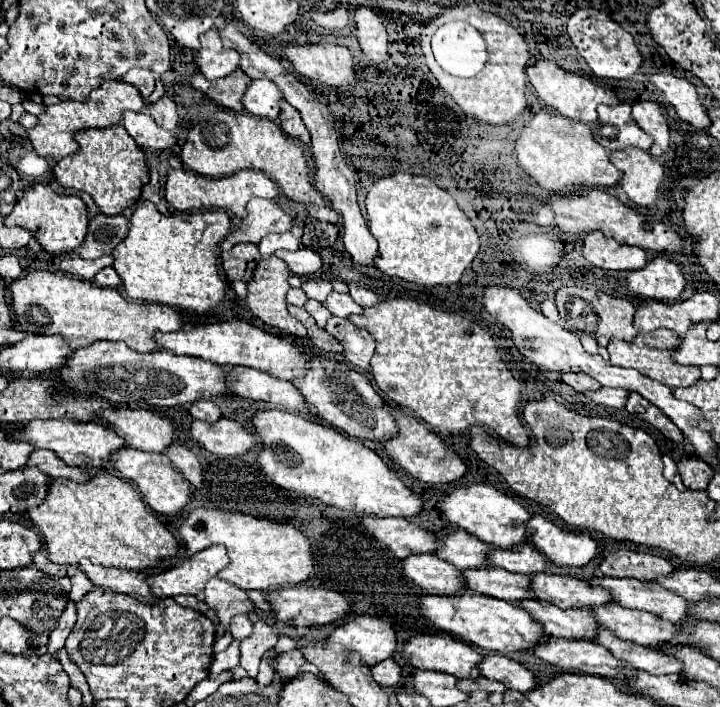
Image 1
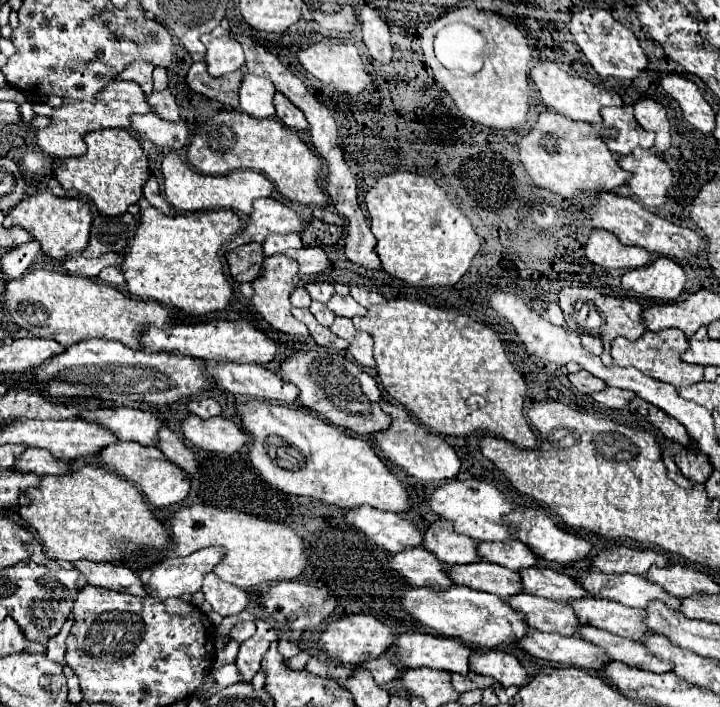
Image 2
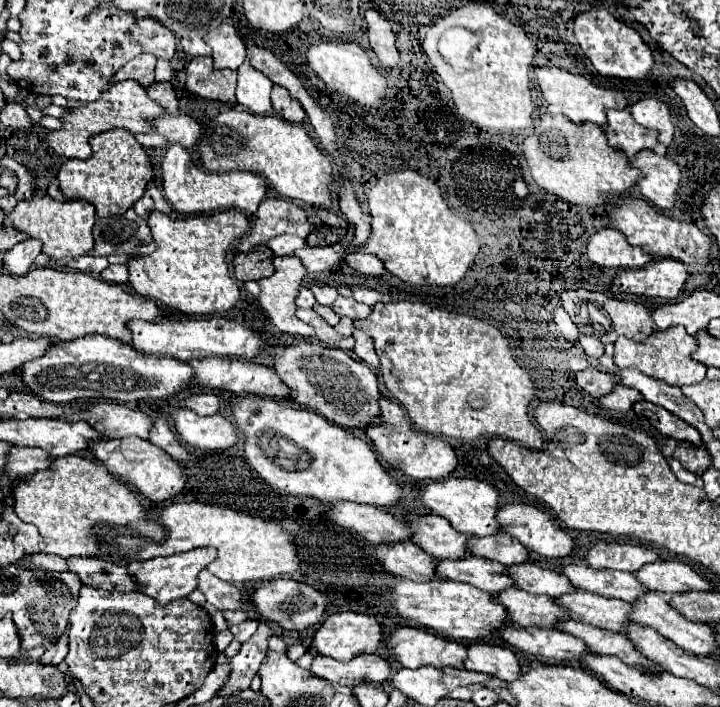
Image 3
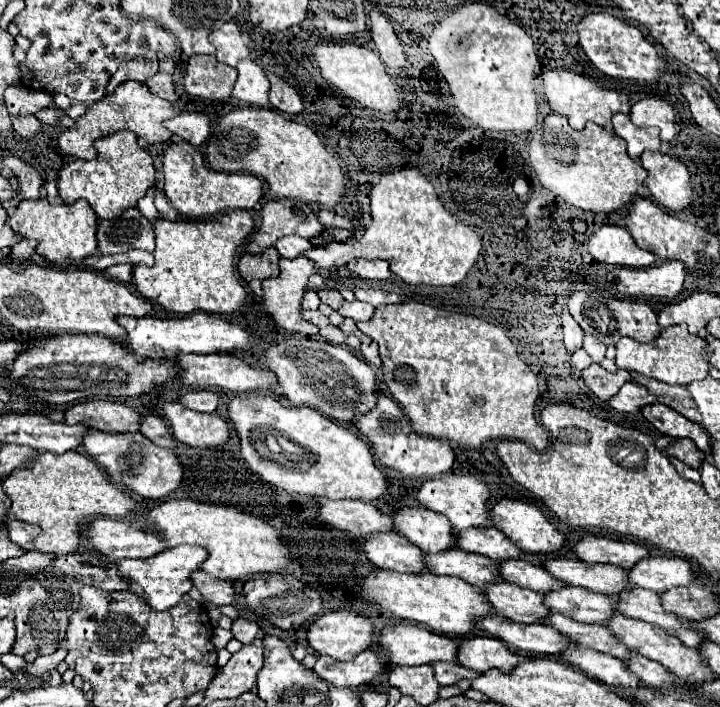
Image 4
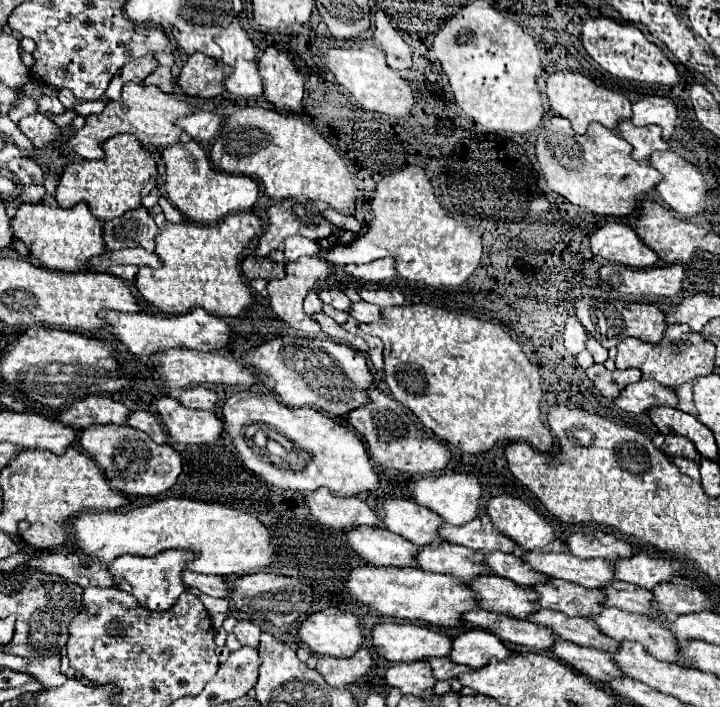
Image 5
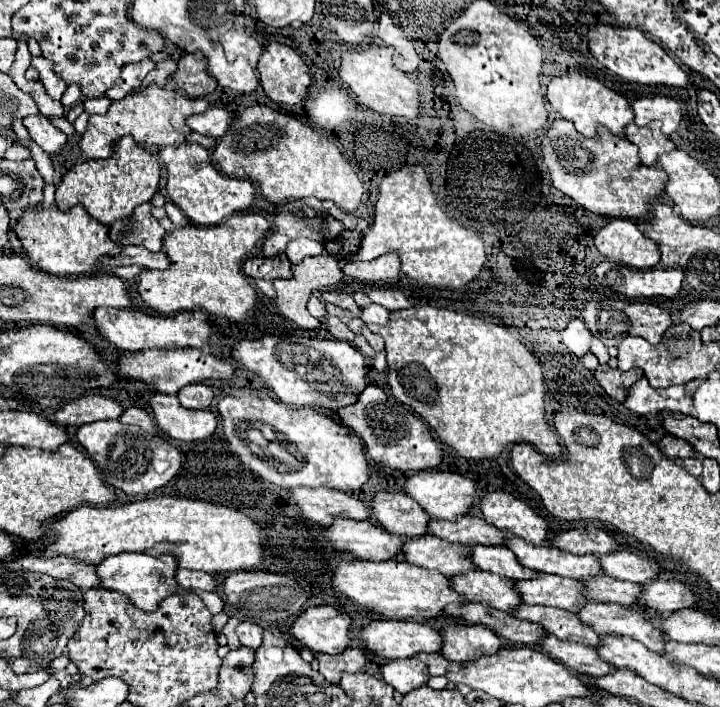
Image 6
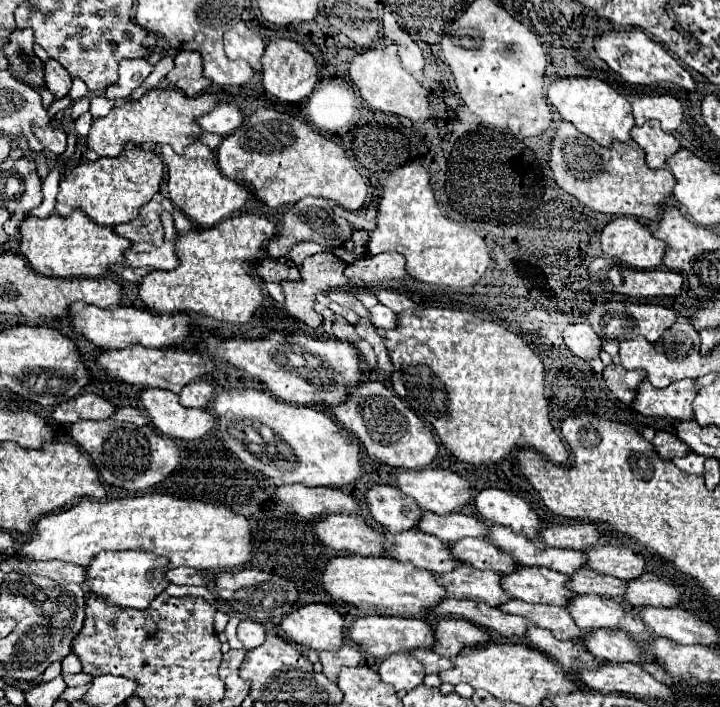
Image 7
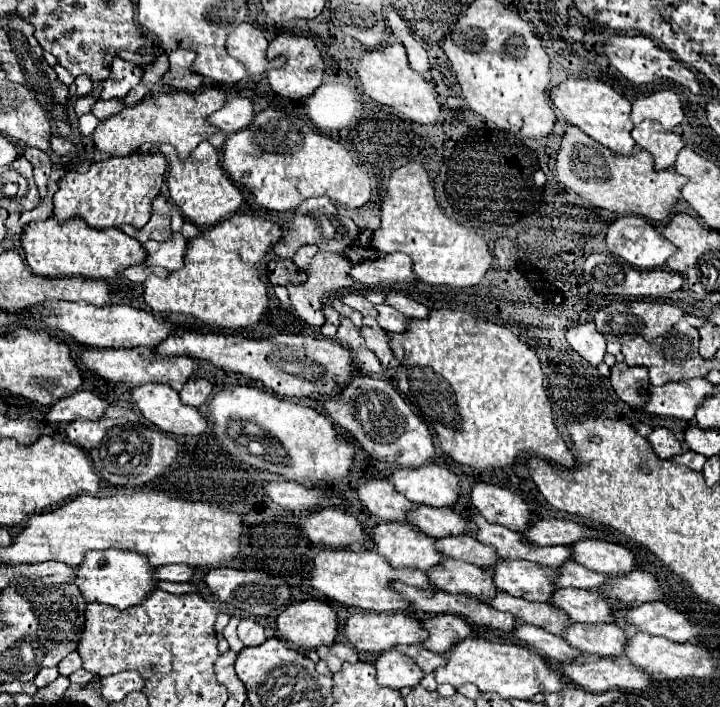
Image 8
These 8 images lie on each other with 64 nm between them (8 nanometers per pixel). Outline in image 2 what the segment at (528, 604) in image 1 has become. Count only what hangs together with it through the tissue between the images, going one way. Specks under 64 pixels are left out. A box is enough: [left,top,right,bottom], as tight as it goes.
[506,592,578,634]

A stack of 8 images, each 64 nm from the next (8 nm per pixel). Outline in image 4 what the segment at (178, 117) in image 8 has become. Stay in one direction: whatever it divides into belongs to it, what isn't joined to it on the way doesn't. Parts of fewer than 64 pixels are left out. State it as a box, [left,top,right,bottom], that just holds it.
[58,80,180,160]

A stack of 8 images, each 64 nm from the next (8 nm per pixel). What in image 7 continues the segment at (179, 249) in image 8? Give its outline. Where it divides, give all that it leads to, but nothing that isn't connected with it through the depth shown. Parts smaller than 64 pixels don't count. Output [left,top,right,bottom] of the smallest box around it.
[124,212,180,270]

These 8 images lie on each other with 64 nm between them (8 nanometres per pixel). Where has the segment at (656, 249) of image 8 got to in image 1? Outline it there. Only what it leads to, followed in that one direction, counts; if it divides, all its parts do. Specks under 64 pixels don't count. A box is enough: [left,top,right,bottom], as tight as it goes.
[584,232,646,270]

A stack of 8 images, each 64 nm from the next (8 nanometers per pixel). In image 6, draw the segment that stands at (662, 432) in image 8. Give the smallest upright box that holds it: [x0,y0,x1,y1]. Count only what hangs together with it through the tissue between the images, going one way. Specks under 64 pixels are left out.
[658,434,696,458]

